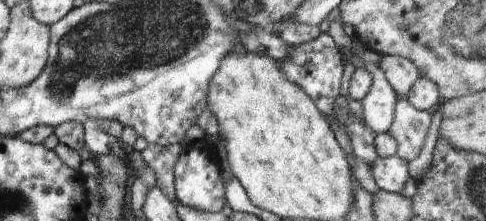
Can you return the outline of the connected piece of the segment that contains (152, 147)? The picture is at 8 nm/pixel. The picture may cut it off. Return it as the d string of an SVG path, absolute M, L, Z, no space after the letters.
M148 144L145 150L142 150L143 162L151 167L155 172L156 185L171 202L176 202L174 187L175 164L181 156L183 146L174 144L169 146L157 146L157 144Z

